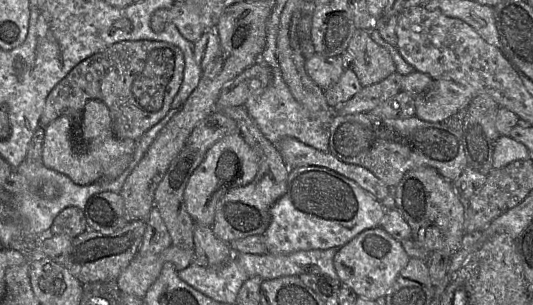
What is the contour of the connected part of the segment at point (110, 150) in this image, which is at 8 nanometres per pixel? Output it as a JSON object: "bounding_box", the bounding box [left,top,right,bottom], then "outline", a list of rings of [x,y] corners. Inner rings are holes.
{"bounding_box":[42,100,136,185],"outline":[[[99,100],[86,103],[79,122],[80,139],[74,133],[74,125],[68,116],[61,116],[44,128],[42,146],[42,164],[49,169],[68,176],[77,185],[89,185],[99,181],[106,168],[116,159],[124,155],[132,155],[136,149],[136,141],[117,138],[112,129],[112,121],[108,107]],[[81,140],[83,152],[77,150],[77,142]]]}

